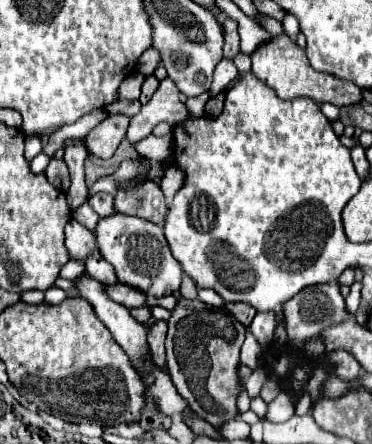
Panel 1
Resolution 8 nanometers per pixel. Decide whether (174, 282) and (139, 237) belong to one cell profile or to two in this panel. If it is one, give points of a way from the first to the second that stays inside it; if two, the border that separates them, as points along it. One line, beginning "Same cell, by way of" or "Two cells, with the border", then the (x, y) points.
Same cell, by way of (160, 269)

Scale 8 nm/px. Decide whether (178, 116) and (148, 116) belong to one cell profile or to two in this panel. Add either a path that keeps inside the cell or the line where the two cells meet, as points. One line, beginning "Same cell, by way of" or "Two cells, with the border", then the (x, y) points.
Same cell, by way of (163, 113)

